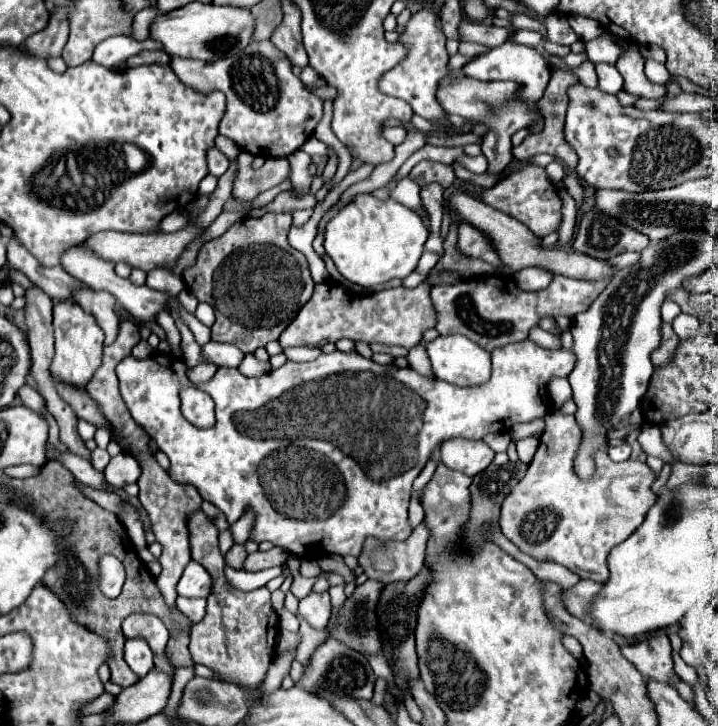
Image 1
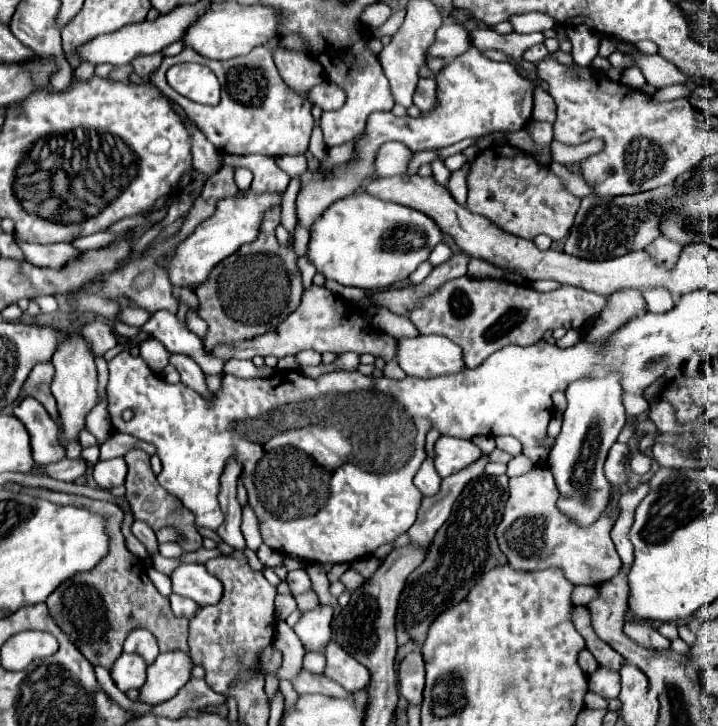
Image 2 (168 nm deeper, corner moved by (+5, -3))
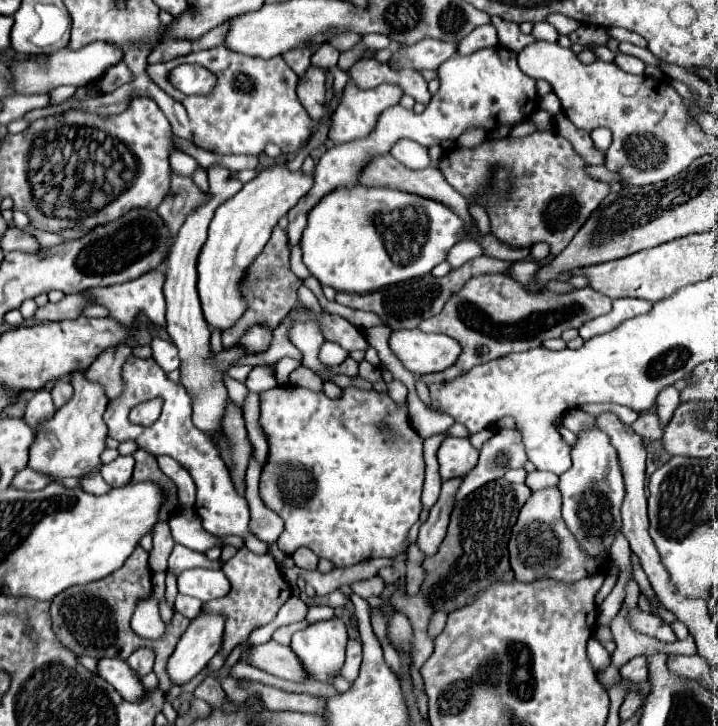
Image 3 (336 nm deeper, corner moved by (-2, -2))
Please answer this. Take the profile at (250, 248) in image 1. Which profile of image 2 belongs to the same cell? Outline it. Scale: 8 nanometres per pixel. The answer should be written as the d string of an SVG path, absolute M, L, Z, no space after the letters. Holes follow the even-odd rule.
M280 206L264 212L258 238L242 244L232 256L216 264L210 276L194 290L200 300L198 314L208 324L204 336L206 352L212 352L220 344L236 344L266 334L298 308L304 292L302 274L296 266L298 256L294 248L280 246L276 240L274 228L280 224L280 214Z

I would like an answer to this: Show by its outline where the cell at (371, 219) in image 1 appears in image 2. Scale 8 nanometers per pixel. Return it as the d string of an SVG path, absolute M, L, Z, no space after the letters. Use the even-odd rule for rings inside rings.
M364 192L358 196L346 196L346 198L336 200L314 222L314 226L310 230L308 258L314 262L318 272L322 272L330 280L336 280L342 286L380 290L380 288L388 288L396 282L406 280L416 270L416 266L428 258L430 248L434 248L438 242L440 242L440 230L432 218L428 218L426 214L412 210L408 206L384 202L384 200Z

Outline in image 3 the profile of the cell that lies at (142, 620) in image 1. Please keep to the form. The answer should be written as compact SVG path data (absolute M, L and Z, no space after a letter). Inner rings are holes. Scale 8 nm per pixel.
M139 649L139 651L135 651L129 659L127 659L127 663L131 665L131 669L137 673L137 675L147 675L147 673L151 673L153 671L153 659L155 659L155 655L153 655L153 651L151 649Z

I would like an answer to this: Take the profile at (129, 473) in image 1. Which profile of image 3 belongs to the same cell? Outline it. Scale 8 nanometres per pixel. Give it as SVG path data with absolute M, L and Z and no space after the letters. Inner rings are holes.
M117 457L115 461L101 465L101 475L111 487L123 487L131 481L135 461L131 457Z

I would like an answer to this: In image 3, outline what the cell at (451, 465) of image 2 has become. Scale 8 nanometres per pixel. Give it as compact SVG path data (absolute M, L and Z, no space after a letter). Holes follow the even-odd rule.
M447 437L437 449L441 479L445 481L453 477L463 477L477 465L477 457L479 451L469 443L469 439Z

